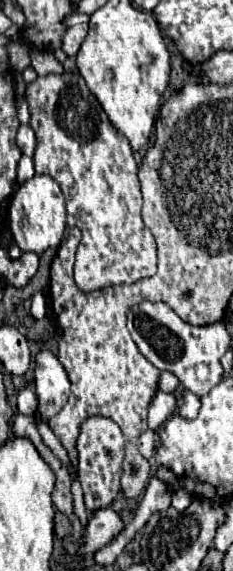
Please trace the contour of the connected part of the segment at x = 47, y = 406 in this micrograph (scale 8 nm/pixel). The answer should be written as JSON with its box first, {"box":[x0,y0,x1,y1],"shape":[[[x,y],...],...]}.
{"box":[34,349,70,423],"shape":[[[42,349],[36,357],[34,383],[40,419],[48,423],[62,409],[62,405],[66,403],[66,395],[70,391],[66,371],[62,369],[58,357],[48,349]]]}

